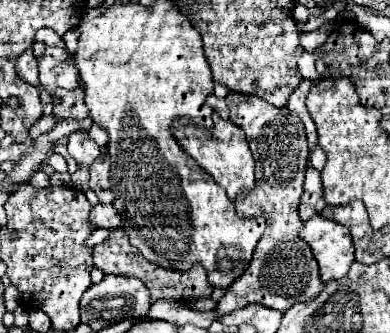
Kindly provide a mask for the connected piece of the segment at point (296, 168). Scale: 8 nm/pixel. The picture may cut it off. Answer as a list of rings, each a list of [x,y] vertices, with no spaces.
[[[231,93],[225,101],[229,107],[229,119],[245,131],[255,159],[255,189],[241,190],[234,204],[237,213],[243,217],[265,215],[267,229],[255,247],[245,275],[229,285],[223,299],[217,303],[217,313],[231,313],[251,303],[285,313],[293,307],[293,303],[313,299],[313,295],[317,295],[323,287],[311,247],[299,237],[303,221],[299,219],[297,207],[303,193],[307,161],[305,127],[301,127],[301,119],[297,119],[297,115],[293,115],[287,107],[277,109],[261,97],[245,99],[239,93]]]

